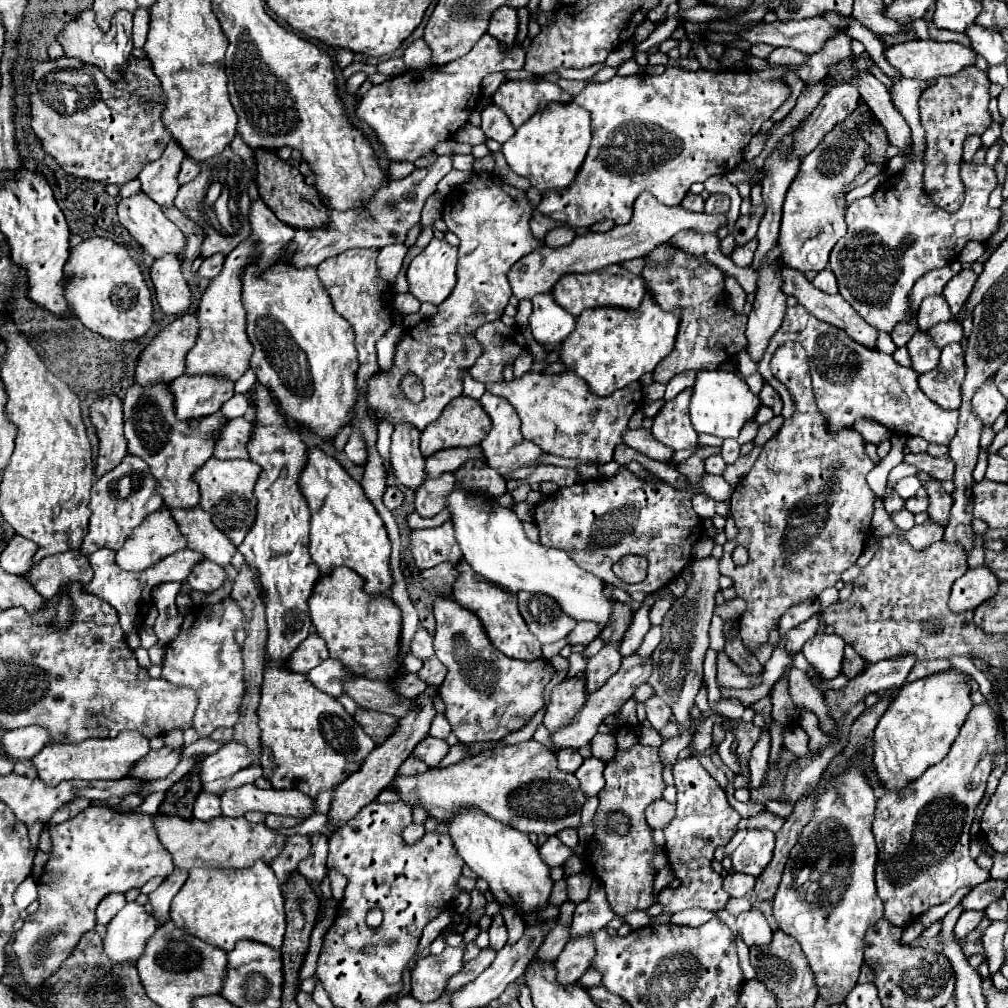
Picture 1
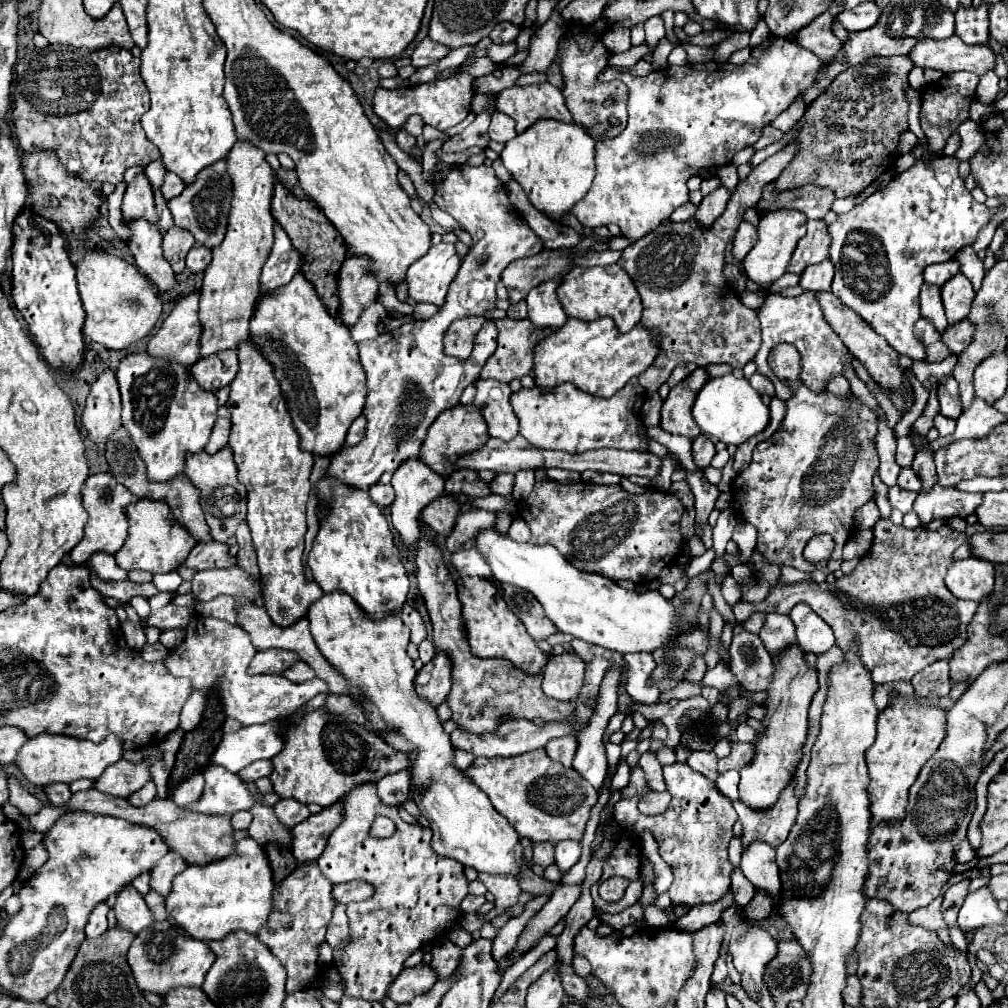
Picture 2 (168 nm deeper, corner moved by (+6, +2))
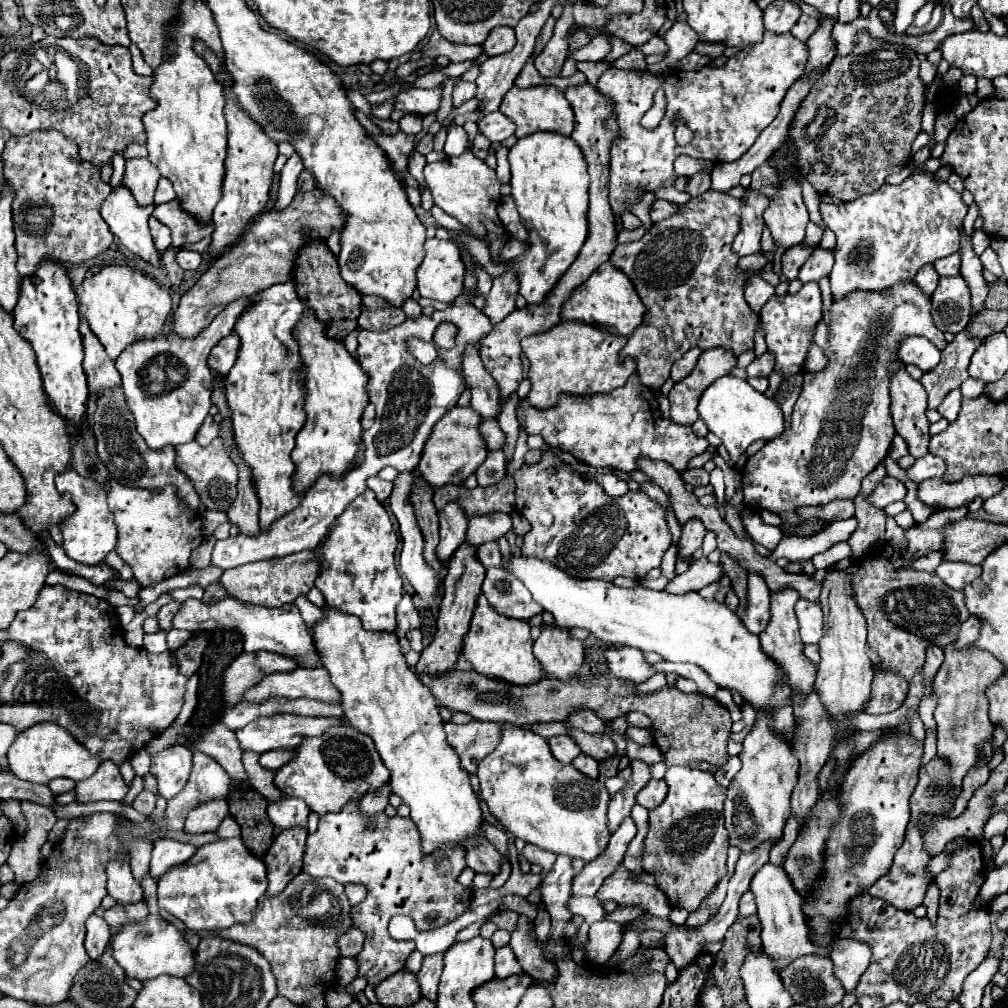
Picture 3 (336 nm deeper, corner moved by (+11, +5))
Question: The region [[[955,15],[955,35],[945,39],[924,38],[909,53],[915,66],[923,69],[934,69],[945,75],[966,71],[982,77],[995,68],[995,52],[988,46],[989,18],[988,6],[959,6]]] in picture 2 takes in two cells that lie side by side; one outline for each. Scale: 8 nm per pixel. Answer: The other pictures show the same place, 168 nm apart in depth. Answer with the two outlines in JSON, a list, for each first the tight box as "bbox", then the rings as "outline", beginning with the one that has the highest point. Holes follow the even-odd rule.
[{"bbox":[955,6,989,45],"outline":[[[959,6],[955,15],[955,35],[969,45],[988,45],[989,18],[988,6]]]},{"bbox":[909,36,995,77],"outline":[[[959,36],[924,38],[909,53],[915,66],[934,69],[945,75],[966,71],[982,77],[995,68],[995,52],[986,44],[969,45]]]}]

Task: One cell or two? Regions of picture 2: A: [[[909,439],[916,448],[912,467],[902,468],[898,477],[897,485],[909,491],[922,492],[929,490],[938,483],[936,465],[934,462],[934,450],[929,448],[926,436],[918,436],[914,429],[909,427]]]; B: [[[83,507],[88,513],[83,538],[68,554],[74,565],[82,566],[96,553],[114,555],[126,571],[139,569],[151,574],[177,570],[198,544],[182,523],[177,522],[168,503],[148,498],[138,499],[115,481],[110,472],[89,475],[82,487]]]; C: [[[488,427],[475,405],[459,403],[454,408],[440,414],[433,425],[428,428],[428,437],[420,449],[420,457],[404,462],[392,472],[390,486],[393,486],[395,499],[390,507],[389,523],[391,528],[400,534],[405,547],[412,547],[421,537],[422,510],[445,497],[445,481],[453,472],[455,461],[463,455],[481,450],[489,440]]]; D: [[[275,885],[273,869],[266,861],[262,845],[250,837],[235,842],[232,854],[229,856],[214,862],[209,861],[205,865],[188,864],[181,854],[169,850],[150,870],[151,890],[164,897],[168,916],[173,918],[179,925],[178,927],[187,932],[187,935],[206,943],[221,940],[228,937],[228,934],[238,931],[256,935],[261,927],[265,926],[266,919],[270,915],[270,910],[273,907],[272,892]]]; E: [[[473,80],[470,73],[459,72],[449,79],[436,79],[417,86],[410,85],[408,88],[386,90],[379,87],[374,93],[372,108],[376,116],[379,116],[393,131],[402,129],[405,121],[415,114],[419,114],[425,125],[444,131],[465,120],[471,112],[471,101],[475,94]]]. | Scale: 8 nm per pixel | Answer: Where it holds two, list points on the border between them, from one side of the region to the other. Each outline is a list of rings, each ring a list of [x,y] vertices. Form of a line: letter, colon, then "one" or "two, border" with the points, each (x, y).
A: two, border (911, 468), (920, 477), (922, 489)
B: two, border (137, 498), (124, 509), (128, 533), (114, 555)
C: two, border (418, 459), (432, 470), (445, 479)
D: two, border (190, 865), (187, 865), (172, 880), (169, 891), (164, 897)
E: one

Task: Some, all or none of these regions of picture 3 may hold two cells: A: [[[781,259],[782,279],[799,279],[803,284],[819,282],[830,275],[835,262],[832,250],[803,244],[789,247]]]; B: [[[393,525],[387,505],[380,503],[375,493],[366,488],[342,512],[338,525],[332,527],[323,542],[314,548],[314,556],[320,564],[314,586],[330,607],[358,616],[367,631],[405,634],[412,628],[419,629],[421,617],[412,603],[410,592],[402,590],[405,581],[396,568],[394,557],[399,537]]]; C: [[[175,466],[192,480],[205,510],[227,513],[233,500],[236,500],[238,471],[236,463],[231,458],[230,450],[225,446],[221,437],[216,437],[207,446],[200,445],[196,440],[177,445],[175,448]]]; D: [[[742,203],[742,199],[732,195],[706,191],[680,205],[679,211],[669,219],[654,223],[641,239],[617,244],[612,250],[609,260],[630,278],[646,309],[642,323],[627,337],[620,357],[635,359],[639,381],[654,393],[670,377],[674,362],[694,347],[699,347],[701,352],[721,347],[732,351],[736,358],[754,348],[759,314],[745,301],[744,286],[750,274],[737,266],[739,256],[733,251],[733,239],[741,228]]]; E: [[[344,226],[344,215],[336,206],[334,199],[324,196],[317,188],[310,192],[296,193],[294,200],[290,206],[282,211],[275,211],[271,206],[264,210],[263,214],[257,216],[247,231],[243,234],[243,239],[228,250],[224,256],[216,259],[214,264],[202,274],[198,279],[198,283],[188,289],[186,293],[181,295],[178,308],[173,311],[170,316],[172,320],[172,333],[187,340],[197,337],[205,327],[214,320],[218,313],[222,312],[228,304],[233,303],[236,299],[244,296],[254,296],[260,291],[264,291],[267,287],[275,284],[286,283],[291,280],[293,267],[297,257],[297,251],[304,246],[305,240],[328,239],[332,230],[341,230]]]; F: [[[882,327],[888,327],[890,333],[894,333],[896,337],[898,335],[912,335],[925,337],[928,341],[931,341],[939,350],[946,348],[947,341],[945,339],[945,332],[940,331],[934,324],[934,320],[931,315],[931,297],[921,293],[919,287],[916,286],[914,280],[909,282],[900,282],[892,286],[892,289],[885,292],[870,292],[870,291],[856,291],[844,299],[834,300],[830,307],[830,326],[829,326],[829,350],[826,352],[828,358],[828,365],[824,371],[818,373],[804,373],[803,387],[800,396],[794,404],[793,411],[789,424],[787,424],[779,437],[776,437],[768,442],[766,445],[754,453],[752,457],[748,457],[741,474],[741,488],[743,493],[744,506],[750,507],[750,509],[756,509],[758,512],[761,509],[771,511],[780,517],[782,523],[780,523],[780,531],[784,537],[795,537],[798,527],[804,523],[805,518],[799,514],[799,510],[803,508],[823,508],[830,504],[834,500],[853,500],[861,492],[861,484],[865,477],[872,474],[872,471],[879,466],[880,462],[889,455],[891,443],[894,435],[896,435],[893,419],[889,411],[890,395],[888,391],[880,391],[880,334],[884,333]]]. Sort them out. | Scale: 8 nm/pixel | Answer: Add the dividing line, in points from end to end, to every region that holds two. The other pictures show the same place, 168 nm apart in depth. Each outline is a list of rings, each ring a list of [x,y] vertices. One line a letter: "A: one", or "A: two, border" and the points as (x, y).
A: two, border (816, 246), (801, 265), (796, 276), (797, 278)
B: two, border (404, 591), (402, 598), (396, 605), (397, 631)
C: one
D: one
E: one
F: one

